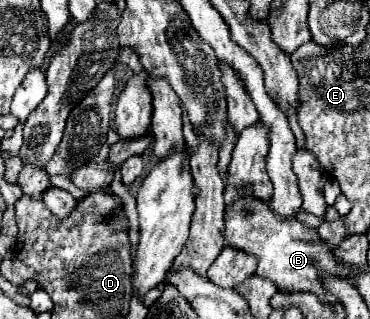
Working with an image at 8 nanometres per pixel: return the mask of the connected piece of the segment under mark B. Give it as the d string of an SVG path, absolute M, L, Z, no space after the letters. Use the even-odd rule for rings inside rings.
M236 201L236 205L226 207L224 215L224 239L230 247L246 251L248 255L256 255L258 267L256 275L262 279L270 279L278 285L278 289L290 291L310 291L320 301L336 303L336 297L328 293L322 281L316 277L320 271L332 273L346 279L348 271L336 263L332 255L332 247L318 237L318 233L298 219L282 219L272 213L264 201Z

